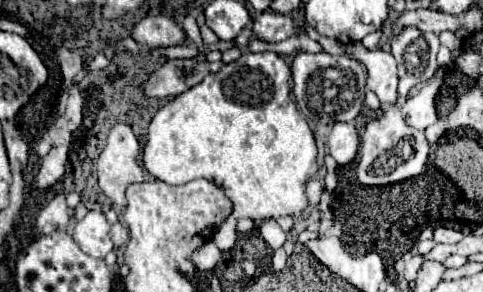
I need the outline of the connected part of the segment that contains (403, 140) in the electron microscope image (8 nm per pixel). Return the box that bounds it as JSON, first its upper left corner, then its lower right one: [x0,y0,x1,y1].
[356,106,428,186]

